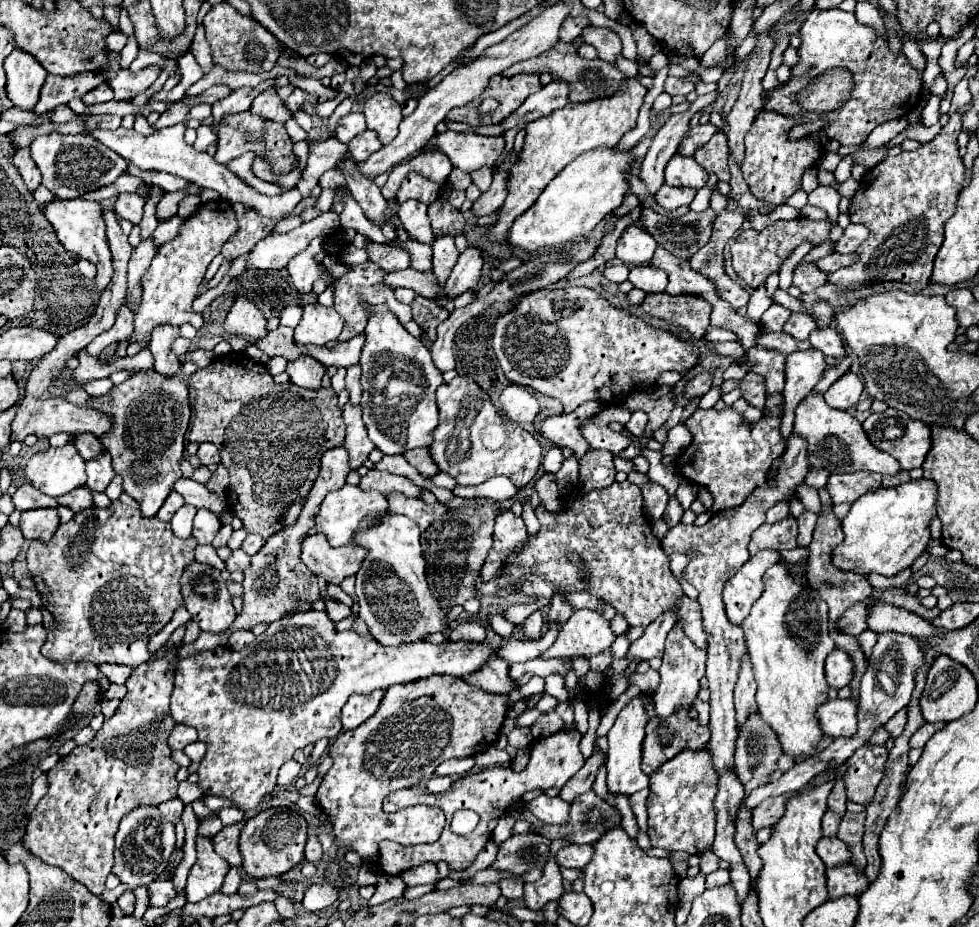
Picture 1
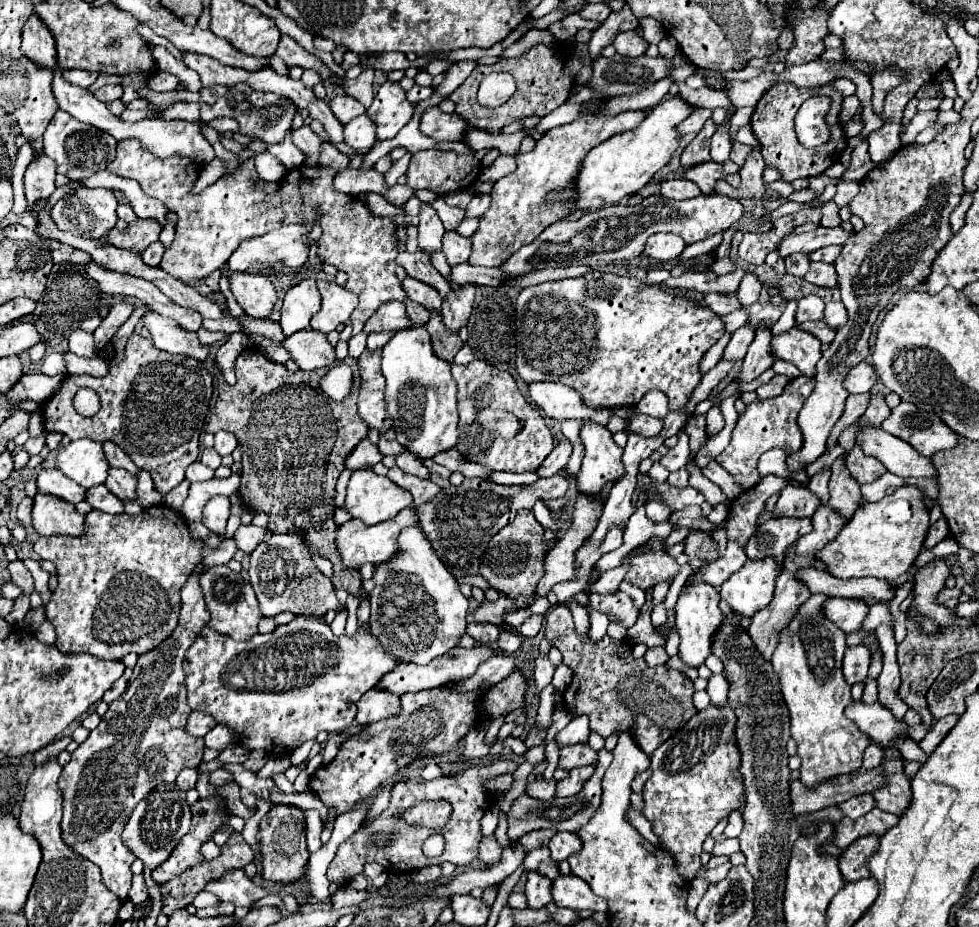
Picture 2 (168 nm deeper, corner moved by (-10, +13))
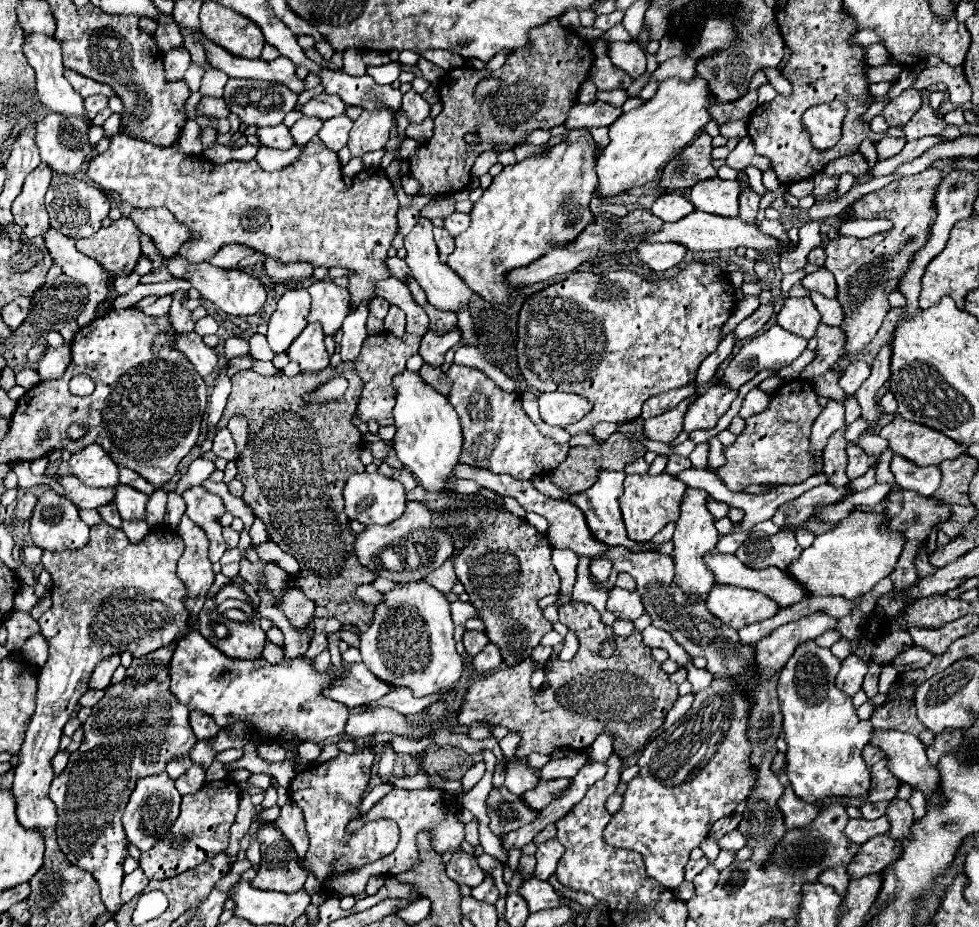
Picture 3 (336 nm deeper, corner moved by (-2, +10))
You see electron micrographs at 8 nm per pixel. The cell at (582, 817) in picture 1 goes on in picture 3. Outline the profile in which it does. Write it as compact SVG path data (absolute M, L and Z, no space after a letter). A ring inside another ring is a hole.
M506 786L492 788L488 794L488 800L486 800L486 806L488 806L490 830L496 836L518 830L536 820L536 812L532 812L528 806L524 806L520 796L510 794L510 790L506 790Z

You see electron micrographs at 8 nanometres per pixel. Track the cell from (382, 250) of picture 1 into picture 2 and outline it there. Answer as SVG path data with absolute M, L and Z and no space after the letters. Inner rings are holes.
M402 251L402 253L398 253L396 263L402 265L410 277L420 279L420 281L432 285L434 289L438 289L442 297L446 297L450 293L450 283L432 267L430 255L426 251L414 251L414 253Z

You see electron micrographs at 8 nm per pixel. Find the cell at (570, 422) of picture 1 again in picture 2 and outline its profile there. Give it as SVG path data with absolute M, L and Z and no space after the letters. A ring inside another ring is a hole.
M592 419L582 421L580 443L586 449L582 469L578 473L578 491L600 493L606 481L622 477L622 449L614 443L612 433Z

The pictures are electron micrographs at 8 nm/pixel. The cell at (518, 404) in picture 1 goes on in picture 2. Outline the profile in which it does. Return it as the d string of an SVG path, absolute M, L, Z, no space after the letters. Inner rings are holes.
M528 383L530 399L554 419L594 419L596 423L608 423L612 411L588 409L582 405L580 395L562 383Z

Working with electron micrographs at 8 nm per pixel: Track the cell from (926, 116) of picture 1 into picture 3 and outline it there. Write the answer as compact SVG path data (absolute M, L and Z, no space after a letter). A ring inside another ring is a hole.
M884 138L882 142L878 142L878 146L876 146L876 150L878 150L878 162L900 154L902 148L904 148L904 144L906 144L904 138L900 138L900 140L896 140L896 138Z

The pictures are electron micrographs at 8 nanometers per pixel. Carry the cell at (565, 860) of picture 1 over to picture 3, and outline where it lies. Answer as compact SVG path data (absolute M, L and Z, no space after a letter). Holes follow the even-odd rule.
M550 838L548 842L538 844L538 850L534 854L536 856L534 876L538 880L548 880L554 874L556 864L562 858L562 854L564 854L564 846L558 842L558 838Z

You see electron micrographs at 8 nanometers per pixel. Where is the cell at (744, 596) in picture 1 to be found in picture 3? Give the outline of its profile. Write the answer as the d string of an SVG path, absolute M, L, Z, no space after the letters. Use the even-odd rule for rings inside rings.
M714 586L706 598L708 610L734 630L772 618L778 612L776 602L754 590L734 586Z

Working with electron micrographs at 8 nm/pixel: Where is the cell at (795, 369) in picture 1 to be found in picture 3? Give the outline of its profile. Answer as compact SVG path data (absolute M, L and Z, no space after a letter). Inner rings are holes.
M774 324L774 326L770 326L768 330L764 330L762 334L754 336L754 338L750 338L748 342L742 344L740 352L728 360L728 366L724 368L724 374L716 380L716 384L726 386L726 388L730 388L730 390L738 390L742 384L746 384L748 380L752 380L752 378L754 378L760 370L764 370L764 368L774 368L774 370L778 370L778 368L782 368L782 366L788 366L792 360L796 360L796 358L806 350L806 344L808 344L808 340L798 338L798 336L790 334L788 330L780 328L778 324Z

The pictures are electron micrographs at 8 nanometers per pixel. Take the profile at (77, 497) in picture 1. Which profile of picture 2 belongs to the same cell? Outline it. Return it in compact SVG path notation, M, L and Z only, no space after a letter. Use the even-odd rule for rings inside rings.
M96 485L96 487L86 489L86 501L94 509L100 509L106 513L122 513L124 511L122 501L116 495L112 495L104 485Z

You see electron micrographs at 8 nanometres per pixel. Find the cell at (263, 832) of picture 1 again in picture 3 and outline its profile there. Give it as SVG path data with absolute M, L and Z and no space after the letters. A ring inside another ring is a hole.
M264 824L258 830L260 842L260 868L252 886L258 890L274 890L284 894L294 894L302 890L306 882L306 872L298 866L298 856L294 848L274 830L272 824Z

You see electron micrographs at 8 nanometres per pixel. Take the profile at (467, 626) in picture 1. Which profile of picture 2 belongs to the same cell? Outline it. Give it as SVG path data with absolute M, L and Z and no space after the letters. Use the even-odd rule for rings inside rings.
M468 623L466 633L472 635L478 643L494 643L500 635L500 627L492 623Z

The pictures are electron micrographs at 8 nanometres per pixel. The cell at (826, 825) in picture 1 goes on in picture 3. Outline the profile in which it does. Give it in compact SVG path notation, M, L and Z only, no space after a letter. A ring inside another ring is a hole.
M866 802L866 804L860 808L860 812L862 812L862 818L866 818L866 820L876 820L876 818L884 816L884 814L886 814L886 808L888 808L888 804L890 804L890 802L876 802L876 804L872 804L872 802Z

